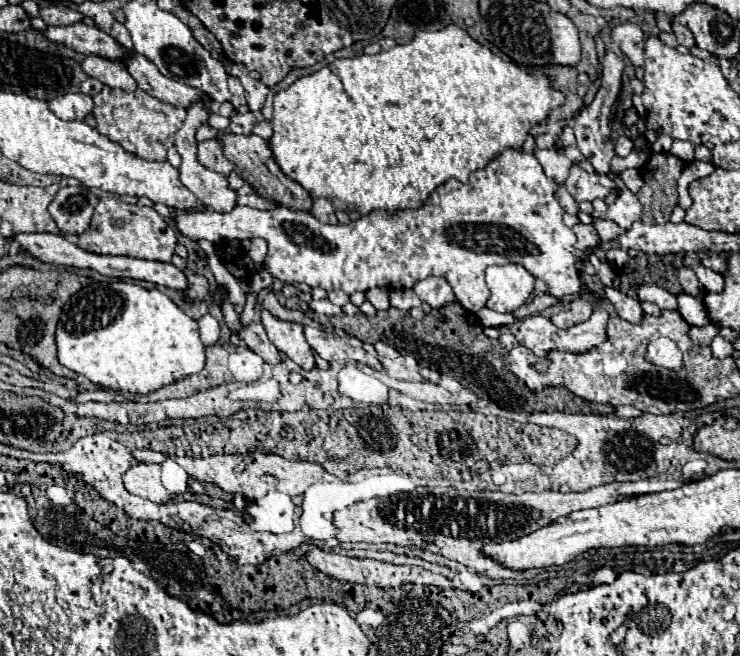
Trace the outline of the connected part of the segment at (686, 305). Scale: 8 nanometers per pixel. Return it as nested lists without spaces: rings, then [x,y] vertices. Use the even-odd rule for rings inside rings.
[[[679,294],[677,296],[679,300],[679,314],[685,318],[687,324],[691,326],[707,326],[711,320],[709,320],[709,314],[707,314],[707,308],[701,300],[689,296],[689,294]]]

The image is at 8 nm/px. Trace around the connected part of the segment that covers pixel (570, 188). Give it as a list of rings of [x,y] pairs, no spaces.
[[[575,164],[565,180],[565,188],[577,202],[583,202],[583,200],[607,198],[613,190],[617,190],[617,184],[609,176],[589,174]]]

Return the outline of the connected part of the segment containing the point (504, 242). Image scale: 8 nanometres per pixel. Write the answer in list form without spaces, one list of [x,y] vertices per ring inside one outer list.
[[[513,148],[503,150],[503,154],[489,160],[485,168],[475,170],[469,178],[469,184],[461,184],[459,180],[451,178],[439,184],[421,208],[401,210],[393,216],[375,210],[359,218],[357,222],[331,226],[319,222],[311,212],[293,212],[289,208],[257,210],[249,206],[235,206],[231,212],[173,210],[177,230],[191,240],[209,240],[213,244],[221,244],[233,238],[265,238],[269,244],[265,262],[277,262],[277,268],[265,270],[285,284],[305,282],[311,288],[323,288],[327,292],[343,290],[347,294],[353,294],[357,290],[367,292],[371,288],[413,288],[423,278],[443,276],[453,286],[457,302],[469,312],[479,312],[485,306],[489,298],[485,270],[493,264],[521,264],[529,274],[541,278],[547,284],[549,292],[557,298],[587,292],[575,266],[577,252],[573,248],[573,230],[563,224],[561,216],[563,208],[557,200],[557,184],[545,176],[539,160],[533,154],[525,154]]]

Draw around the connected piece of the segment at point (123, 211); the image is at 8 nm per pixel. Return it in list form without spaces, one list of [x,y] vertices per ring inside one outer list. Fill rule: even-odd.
[[[101,198],[99,204],[95,206],[89,228],[77,238],[77,246],[87,252],[131,256],[131,258],[159,260],[159,262],[171,262],[175,244],[177,244],[175,228],[171,228],[153,208],[125,204],[117,198]]]

